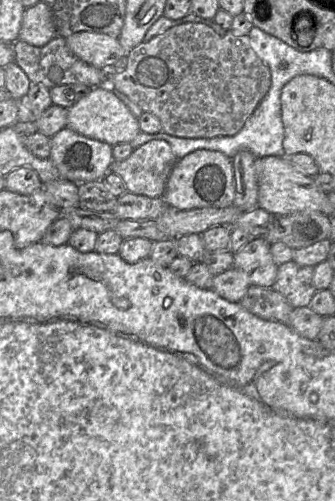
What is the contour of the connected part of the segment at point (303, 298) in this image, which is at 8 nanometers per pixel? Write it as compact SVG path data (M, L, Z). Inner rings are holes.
M293 260L278 266L271 288L280 293L293 308L307 307L318 291L313 285L313 266L302 266Z

